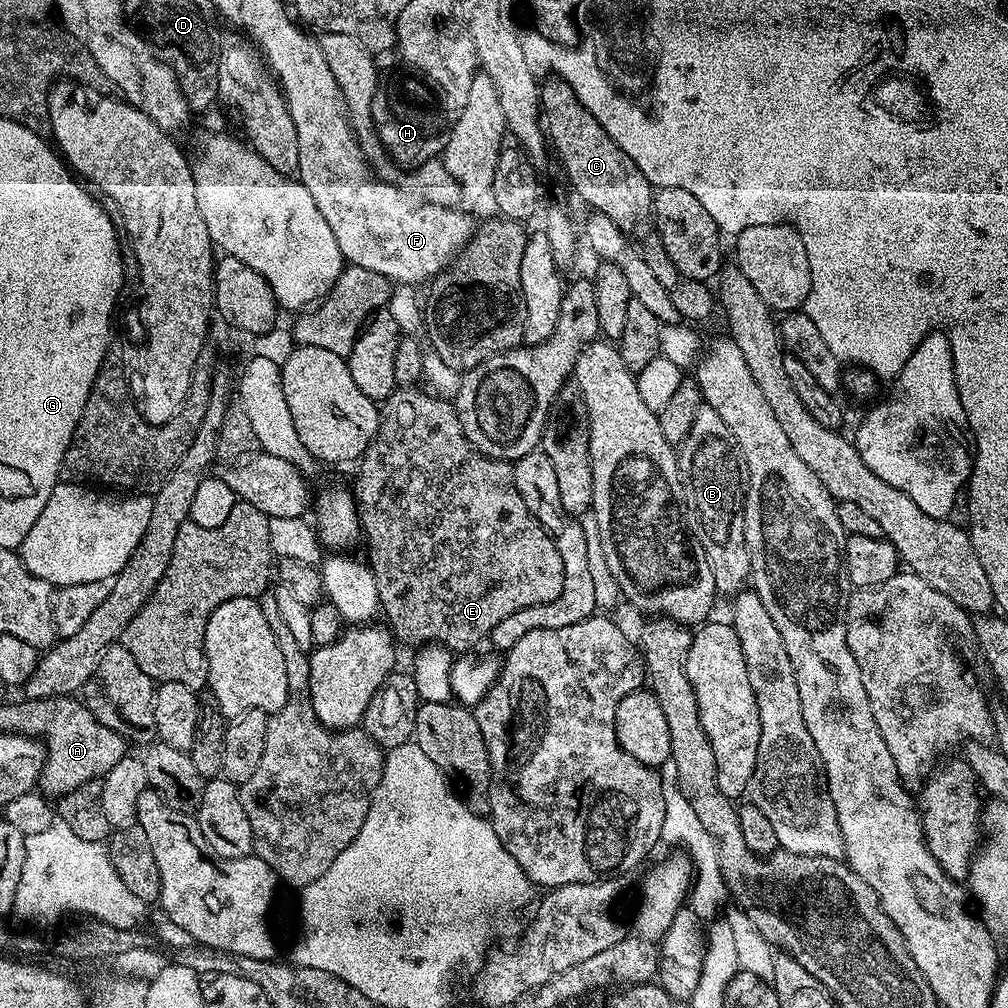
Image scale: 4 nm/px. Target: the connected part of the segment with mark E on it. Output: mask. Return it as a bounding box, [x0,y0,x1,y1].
[354,386,564,654]

